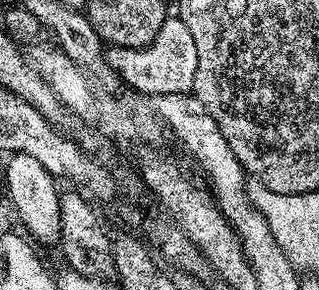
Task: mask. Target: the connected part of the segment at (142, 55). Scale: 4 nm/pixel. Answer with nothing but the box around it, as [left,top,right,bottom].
[107,16,197,96]

